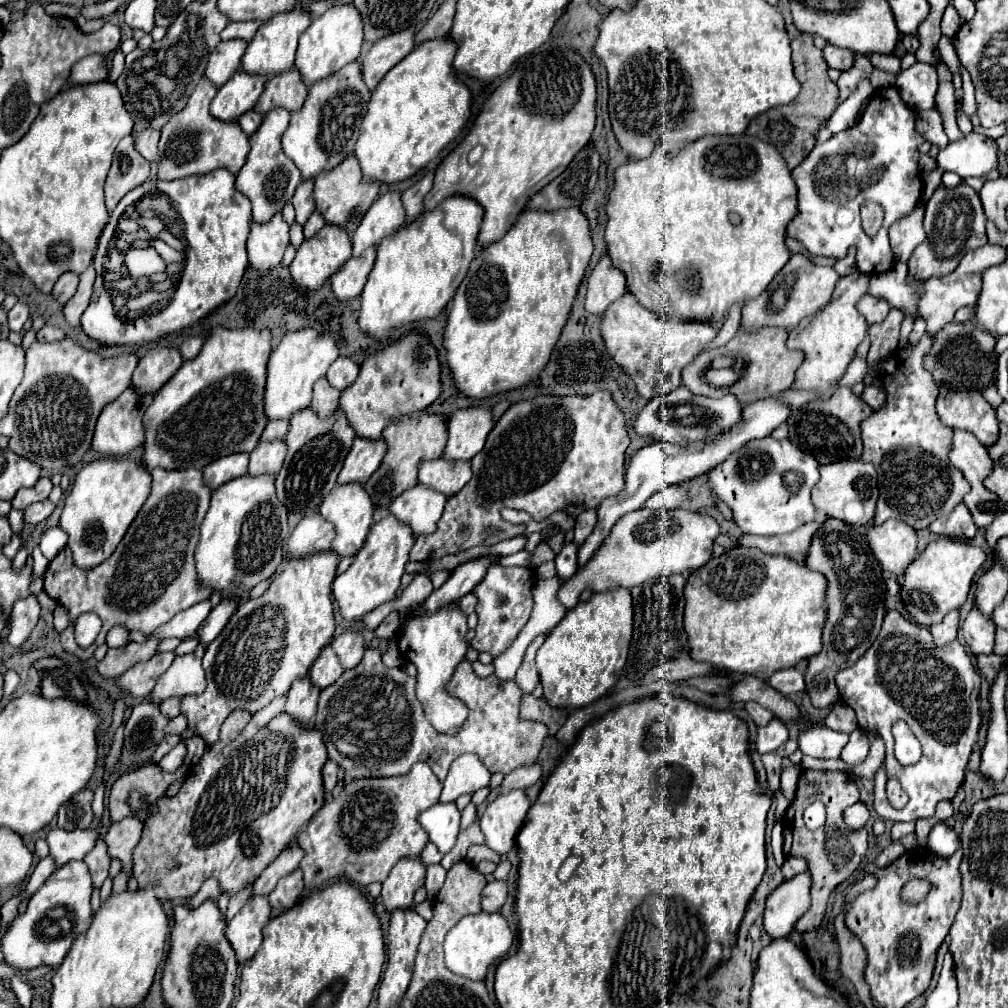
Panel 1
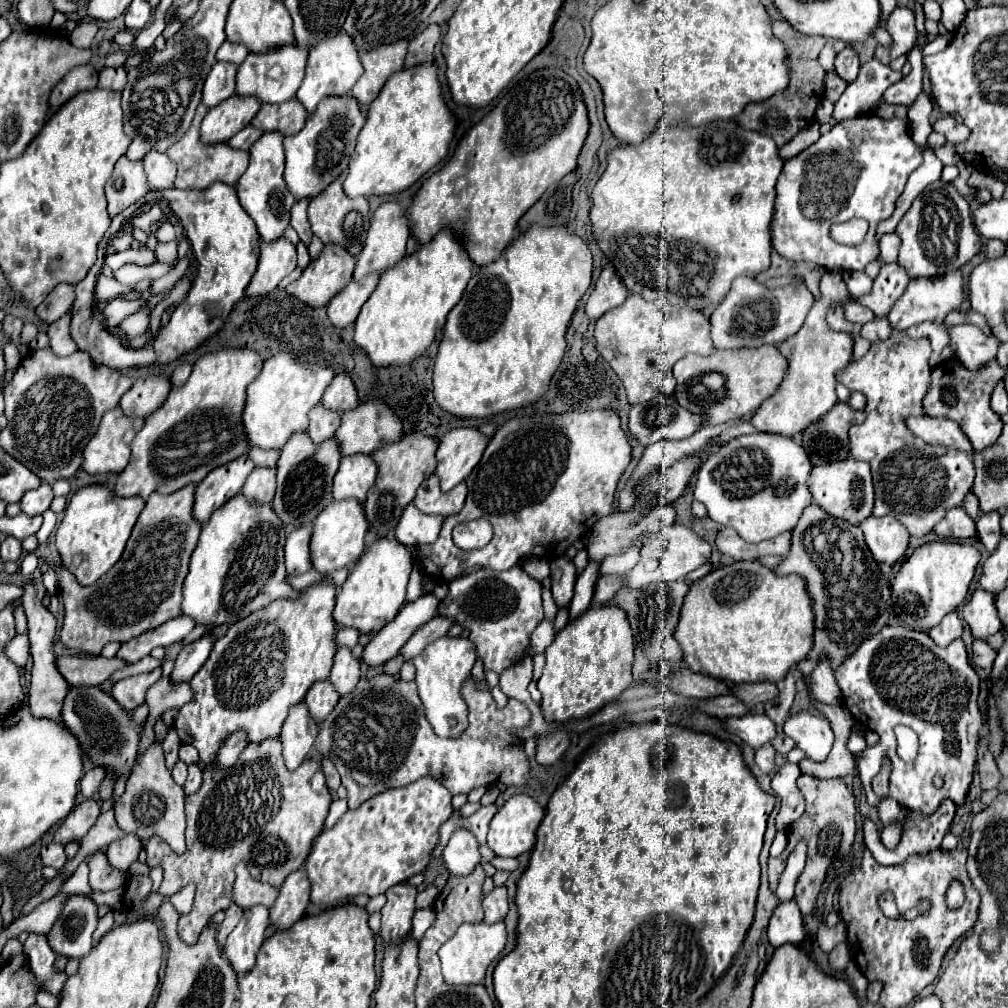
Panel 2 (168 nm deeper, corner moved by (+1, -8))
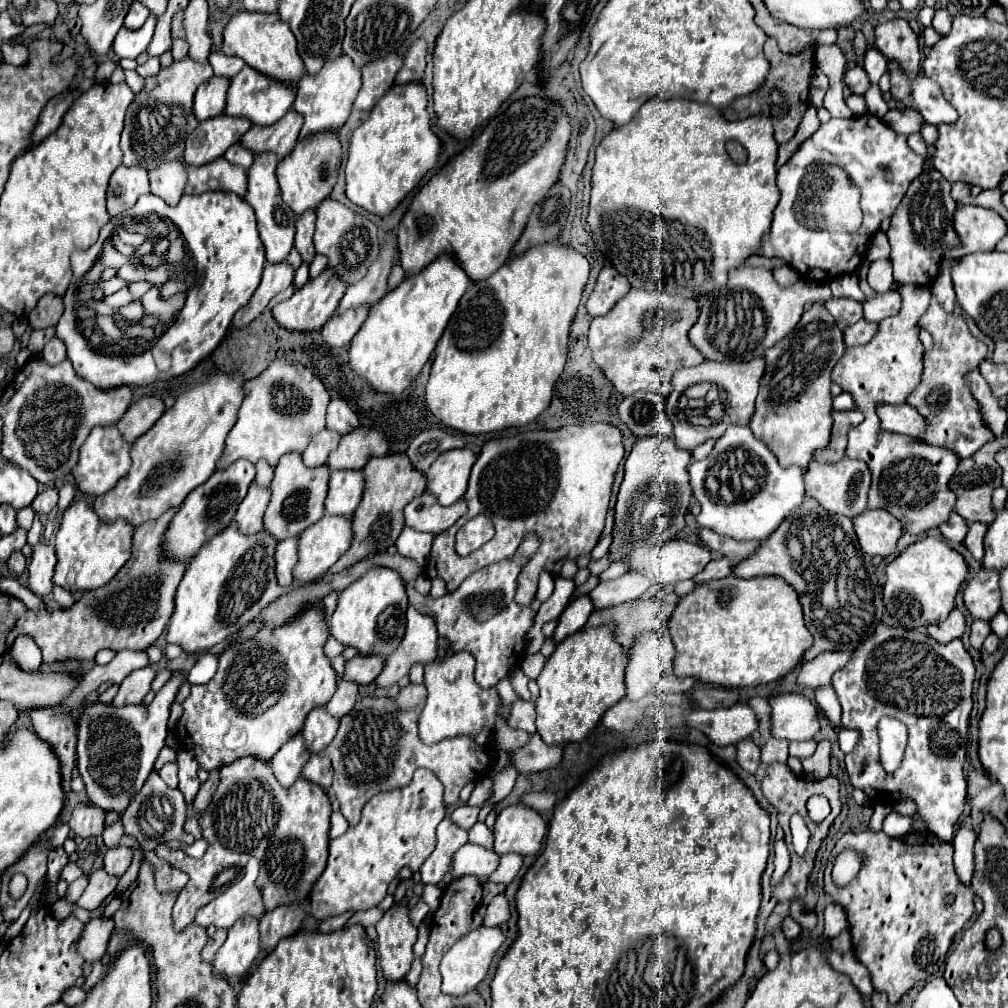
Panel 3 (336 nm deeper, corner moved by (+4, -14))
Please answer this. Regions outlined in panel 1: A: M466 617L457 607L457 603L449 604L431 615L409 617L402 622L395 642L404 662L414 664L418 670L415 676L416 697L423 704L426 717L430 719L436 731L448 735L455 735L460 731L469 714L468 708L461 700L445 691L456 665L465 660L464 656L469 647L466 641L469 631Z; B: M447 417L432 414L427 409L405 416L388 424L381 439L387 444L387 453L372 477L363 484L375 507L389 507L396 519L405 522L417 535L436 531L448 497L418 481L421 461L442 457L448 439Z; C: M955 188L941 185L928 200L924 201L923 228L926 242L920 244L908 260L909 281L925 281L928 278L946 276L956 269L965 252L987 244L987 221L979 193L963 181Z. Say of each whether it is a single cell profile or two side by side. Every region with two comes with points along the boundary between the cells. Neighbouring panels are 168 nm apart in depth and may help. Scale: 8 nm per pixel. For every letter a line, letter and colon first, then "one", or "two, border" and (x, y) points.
A: one
B: two, border (418, 483), (402, 491), (389, 506)
C: one

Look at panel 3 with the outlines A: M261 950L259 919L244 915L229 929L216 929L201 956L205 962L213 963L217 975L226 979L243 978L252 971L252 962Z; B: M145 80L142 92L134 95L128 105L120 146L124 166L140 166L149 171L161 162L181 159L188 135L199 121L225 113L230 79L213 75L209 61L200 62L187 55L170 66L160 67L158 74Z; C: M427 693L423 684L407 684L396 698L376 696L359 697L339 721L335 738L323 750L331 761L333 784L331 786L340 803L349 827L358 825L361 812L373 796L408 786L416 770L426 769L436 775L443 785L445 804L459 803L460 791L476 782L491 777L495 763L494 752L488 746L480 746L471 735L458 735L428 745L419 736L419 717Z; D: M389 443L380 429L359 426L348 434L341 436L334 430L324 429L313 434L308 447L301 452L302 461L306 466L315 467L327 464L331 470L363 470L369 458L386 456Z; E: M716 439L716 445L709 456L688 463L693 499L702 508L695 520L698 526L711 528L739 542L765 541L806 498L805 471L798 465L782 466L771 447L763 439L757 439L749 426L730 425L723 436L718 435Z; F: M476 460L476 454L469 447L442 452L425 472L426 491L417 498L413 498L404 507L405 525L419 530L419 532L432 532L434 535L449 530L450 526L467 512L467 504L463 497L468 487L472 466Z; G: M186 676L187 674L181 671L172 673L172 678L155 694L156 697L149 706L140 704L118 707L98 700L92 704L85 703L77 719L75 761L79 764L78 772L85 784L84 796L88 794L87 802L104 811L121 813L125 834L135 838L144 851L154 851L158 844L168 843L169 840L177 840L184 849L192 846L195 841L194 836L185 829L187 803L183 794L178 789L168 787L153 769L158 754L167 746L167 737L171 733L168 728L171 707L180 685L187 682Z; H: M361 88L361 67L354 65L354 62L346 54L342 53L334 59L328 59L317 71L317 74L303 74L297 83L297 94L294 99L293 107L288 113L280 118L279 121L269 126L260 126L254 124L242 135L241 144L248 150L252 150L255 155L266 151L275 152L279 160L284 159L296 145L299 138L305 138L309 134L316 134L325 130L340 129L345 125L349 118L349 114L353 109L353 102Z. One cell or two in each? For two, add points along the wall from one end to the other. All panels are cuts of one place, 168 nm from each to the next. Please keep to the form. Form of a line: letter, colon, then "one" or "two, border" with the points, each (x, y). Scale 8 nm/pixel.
A: two, border (227, 929), (226, 937), (215, 953), (213, 962)
B: two, border (212, 75), (195, 90), (193, 95), (193, 114), (198, 121)
C: one
D: two, border (342, 436), (328, 455), (327, 463)
E: one
F: two, border (426, 491), (429, 491), (443, 505), (450, 505), (462, 497)
G: two, border (152, 768), (141, 787), (127, 803), (123, 813)
H: two, border (291, 108), (302, 118), (299, 137)

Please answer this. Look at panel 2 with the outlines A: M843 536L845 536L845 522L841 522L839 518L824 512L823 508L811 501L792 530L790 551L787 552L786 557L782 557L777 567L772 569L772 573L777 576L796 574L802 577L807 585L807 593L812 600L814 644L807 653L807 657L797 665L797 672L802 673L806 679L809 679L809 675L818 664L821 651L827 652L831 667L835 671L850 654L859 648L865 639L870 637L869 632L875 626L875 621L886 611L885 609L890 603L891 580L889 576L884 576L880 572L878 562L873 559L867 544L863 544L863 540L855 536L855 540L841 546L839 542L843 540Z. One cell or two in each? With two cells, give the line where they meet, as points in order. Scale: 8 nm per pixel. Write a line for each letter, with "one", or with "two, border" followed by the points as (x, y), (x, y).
A: one

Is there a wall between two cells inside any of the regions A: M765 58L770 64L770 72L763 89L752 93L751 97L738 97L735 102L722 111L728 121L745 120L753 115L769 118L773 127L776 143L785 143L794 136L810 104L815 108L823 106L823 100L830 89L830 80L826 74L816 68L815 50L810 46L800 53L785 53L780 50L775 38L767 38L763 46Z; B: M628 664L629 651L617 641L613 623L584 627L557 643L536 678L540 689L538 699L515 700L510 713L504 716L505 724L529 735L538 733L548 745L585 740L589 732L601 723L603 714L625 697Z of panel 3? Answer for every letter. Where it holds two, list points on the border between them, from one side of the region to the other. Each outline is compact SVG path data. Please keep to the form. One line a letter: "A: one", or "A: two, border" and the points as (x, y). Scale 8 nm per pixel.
A: two, border (816, 68), (811, 78), (808, 92), (811, 102)
B: two, border (535, 701), (536, 717), (534, 725), (537, 732)

